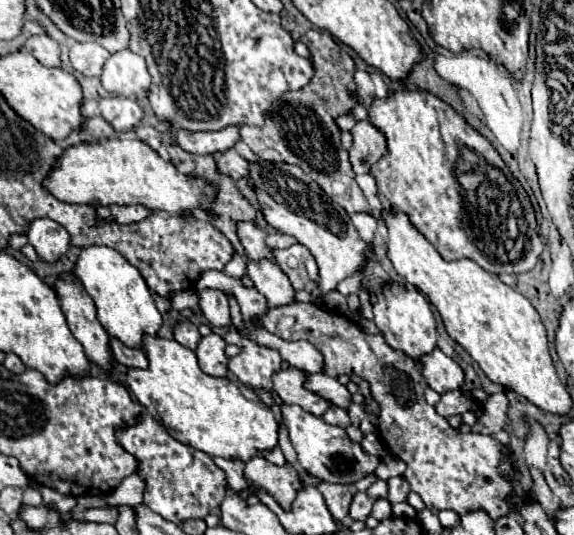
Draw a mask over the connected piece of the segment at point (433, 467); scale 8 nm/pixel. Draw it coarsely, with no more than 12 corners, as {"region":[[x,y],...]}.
{"region":[[314,303],[262,325],[356,373],[378,435],[428,509],[512,511],[516,467],[492,435],[426,403],[416,363]]}

